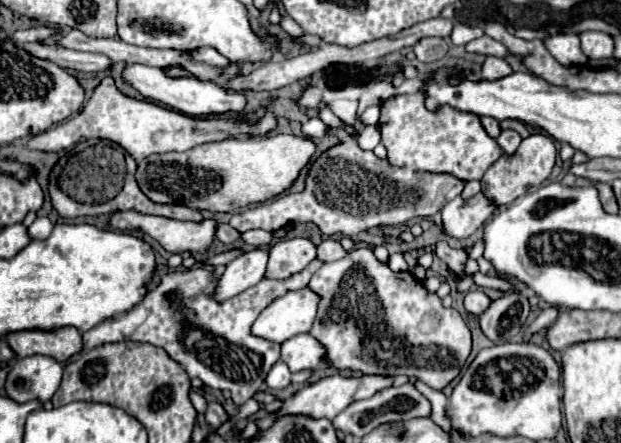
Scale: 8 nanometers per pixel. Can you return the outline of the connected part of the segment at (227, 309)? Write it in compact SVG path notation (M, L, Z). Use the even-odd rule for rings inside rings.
M313 260L305 270L285 280L263 278L257 286L251 286L249 290L225 302L217 302L213 298L219 278L211 268L195 266L189 270L171 272L149 290L145 300L137 308L133 308L133 312L127 312L125 316L113 320L105 320L105 324L99 324L97 328L85 332L83 350L77 352L73 360L103 342L147 342L163 348L189 372L189 378L201 378L207 386L215 390L229 390L235 404L245 404L265 382L271 366L281 358L279 344L267 342L265 338L251 334L253 322L257 320L261 310L267 308L273 300L291 290L305 288L311 276L321 266L321 260ZM209 334L211 338L221 336L223 340L209 340Z

